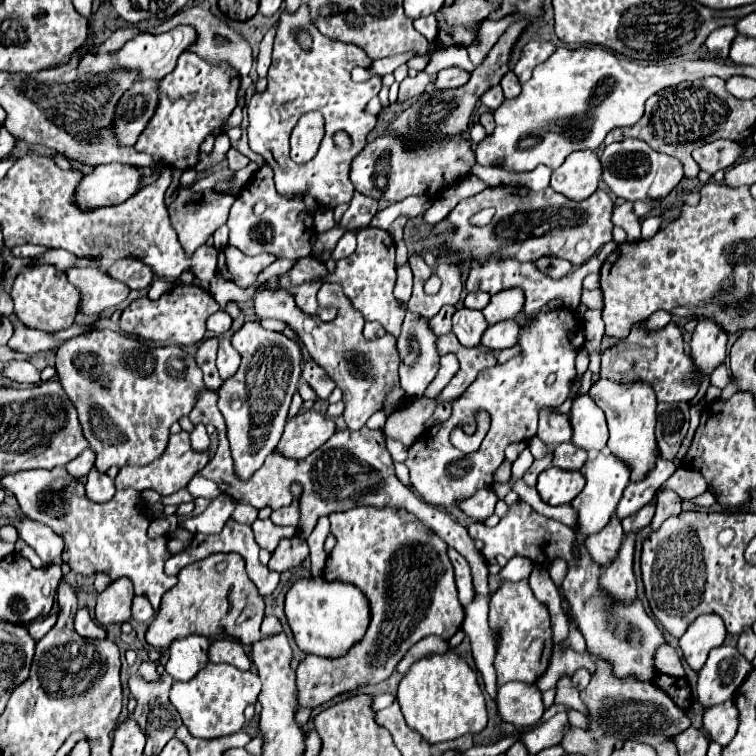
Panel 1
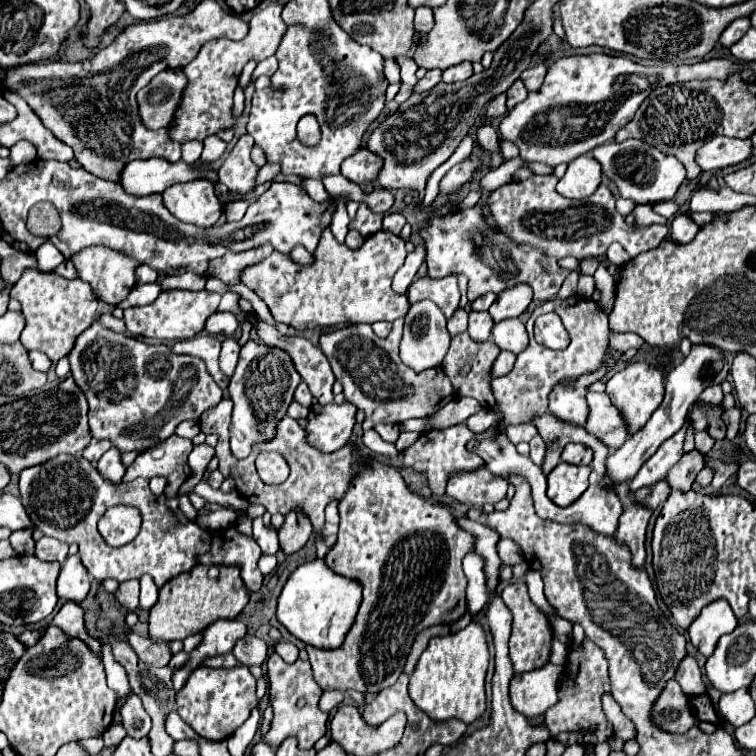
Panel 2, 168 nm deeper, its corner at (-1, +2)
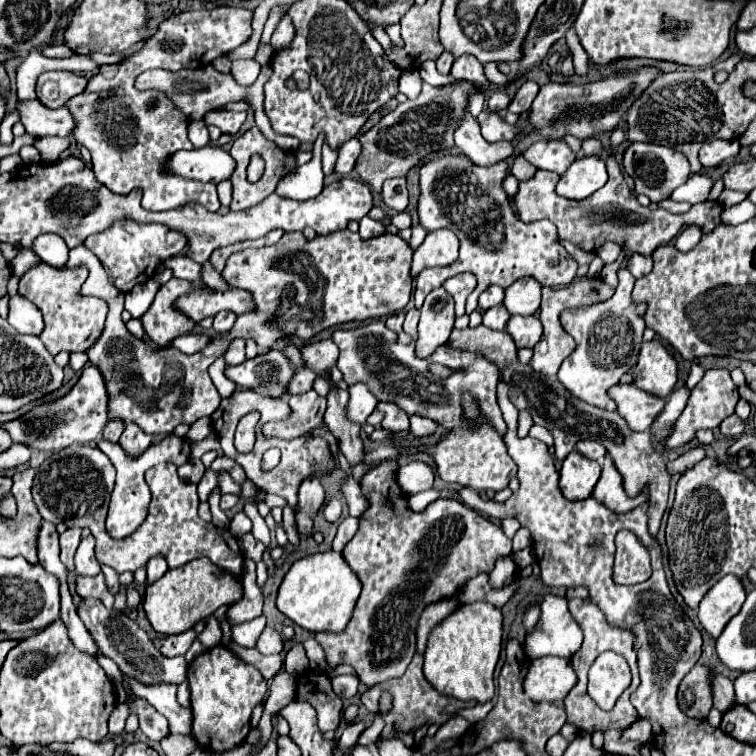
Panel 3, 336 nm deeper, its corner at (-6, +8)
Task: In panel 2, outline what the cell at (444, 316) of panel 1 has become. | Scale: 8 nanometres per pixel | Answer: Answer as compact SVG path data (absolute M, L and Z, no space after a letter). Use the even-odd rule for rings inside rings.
M457 309L455 315L447 321L447 329L451 335L459 335L461 331L467 329L467 313L463 309Z

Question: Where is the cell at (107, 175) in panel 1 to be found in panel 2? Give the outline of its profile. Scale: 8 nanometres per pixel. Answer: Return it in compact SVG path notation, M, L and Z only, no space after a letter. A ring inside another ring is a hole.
M151 157L145 161L129 163L121 173L121 185L131 195L153 195L163 193L175 183L207 179L217 183L217 171L207 171L185 161L171 163L163 157Z

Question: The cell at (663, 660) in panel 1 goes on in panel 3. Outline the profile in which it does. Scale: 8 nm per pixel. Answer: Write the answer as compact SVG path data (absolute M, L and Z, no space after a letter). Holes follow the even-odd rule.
M712 673L710 685L712 685L712 695L714 695L714 707L718 711L726 711L726 707L734 705L734 687L728 677Z

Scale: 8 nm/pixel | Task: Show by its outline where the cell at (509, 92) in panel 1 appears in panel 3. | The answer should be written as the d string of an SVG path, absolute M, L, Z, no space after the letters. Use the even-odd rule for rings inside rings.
M526 81L526 83L522 83L522 85L518 87L518 91L516 91L516 95L514 95L508 111L510 111L510 113L516 113L516 115L528 111L528 109L530 109L530 103L532 103L534 97L536 97L536 93L538 93L538 83L536 83L536 81Z

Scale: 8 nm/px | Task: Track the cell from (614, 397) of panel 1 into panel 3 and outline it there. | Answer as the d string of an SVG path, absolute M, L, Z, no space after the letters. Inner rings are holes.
M650 341L642 345L638 363L632 367L632 375L634 387L654 397L666 399L676 387L678 365L660 341Z

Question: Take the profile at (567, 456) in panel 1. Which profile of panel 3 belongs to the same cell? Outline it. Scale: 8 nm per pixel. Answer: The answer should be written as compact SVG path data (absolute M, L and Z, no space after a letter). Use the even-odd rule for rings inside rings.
M590 439L588 441L578 441L576 451L582 453L584 457L588 457L588 459L600 459L602 455L606 455L606 449L602 447L602 443L590 441Z

